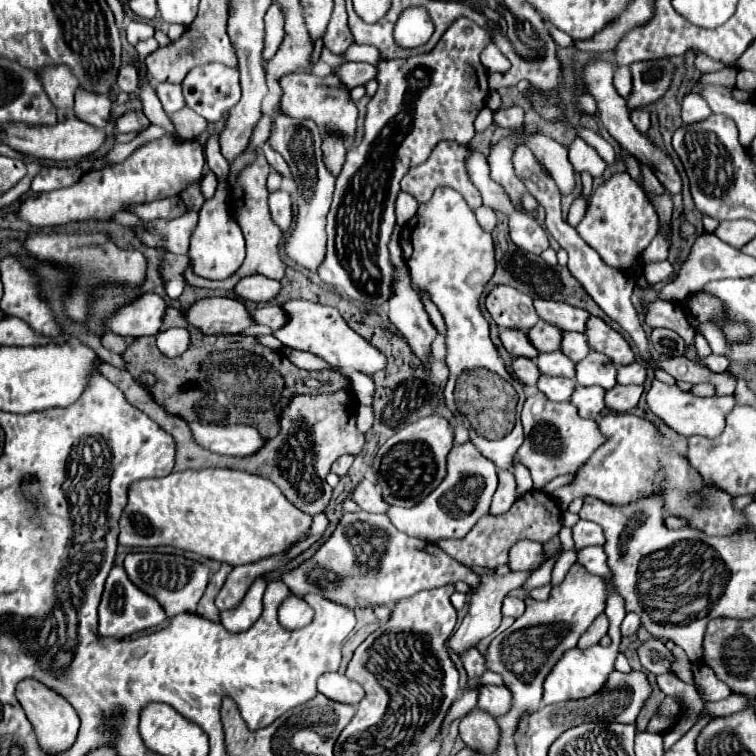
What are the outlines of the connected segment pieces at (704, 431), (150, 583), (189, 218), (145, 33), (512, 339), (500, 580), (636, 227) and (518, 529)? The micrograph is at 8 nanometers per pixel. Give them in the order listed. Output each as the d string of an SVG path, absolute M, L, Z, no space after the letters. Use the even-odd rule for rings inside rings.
M655 379L651 383L651 388L646 394L647 405L650 410L664 421L671 429L677 433L691 437L691 435L701 435L701 437L717 437L725 429L725 415L735 407L735 401L731 395L727 397L695 397L691 393L681 391L677 385L667 385L663 381Z
M129 553L125 557L125 571L141 591L149 593L163 605L169 619L177 613L195 613L197 601L201 599L209 579L207 565L191 561L181 555L165 555L165 553Z
M183 215L171 221L157 219L149 221L149 231L139 233L141 241L147 247L163 247L175 255L187 255L189 251L189 235L197 225L197 215Z
M131 21L129 25L127 25L127 41L135 47L139 41L145 41L145 39L149 39L149 37L153 37L153 33L155 33L155 29L151 27L151 25L147 25L147 23L141 23L141 21Z
M505 329L505 331L501 331L499 337L501 337L503 347L505 347L511 355L521 355L521 357L535 359L537 353L539 353L539 351L529 343L529 339L527 339L527 335L525 335L523 331L517 331L517 329L509 331L509 329Z
M519 571L519 573L507 573L503 577L495 575L495 573L483 573L479 575L481 583L471 589L469 593L469 607L467 607L467 615L463 617L463 623L459 625L459 629L451 635L449 639L449 647L455 651L455 653L461 653L463 649L469 649L469 647L475 647L479 639L487 637L489 633L493 633L499 623L501 623L501 601L505 595L509 595L513 589L519 589L523 587L523 583L533 575L533 571Z
M613 173L591 195L587 213L575 227L579 237L591 245L605 265L629 273L641 251L651 243L659 231L659 217L641 185L629 173Z
M529 491L523 497L519 497L507 513L503 513L499 517L485 515L483 519L477 521L477 525L463 539L439 539L437 547L441 547L447 555L451 555L453 559L457 559L459 563L463 563L467 567L495 569L497 565L507 563L507 553L509 553L511 545L517 543L519 539L549 541L553 535L557 535L561 529L559 517L561 517L561 511L549 493Z

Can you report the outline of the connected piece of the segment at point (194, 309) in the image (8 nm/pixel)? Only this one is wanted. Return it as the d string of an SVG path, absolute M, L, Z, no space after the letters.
M227 297L199 299L183 313L187 323L197 327L203 335L241 333L245 327L253 325L251 313L245 309L245 305Z

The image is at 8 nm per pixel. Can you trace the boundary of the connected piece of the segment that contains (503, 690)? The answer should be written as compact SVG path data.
M483 685L479 687L479 709L491 713L493 717L499 717L509 711L511 707L511 693L507 687L499 685Z

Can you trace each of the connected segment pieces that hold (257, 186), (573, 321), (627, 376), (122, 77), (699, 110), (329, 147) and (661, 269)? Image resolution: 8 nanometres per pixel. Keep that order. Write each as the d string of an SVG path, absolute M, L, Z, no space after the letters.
M257 155L257 159L253 163L249 163L243 171L237 173L235 183L231 185L231 209L235 213L235 221L241 225L245 241L247 241L247 257L243 261L243 265L229 277L223 281L209 281L209 279L201 279L193 273L193 265L189 263L185 269L185 279L189 285L193 287L201 287L201 289L233 289L235 283L245 277L245 275L255 275L261 273L269 279L281 279L285 265L281 261L281 229L273 223L271 215L269 215L269 205L267 205L267 175L269 175L269 163L265 163L263 155Z
M535 299L533 301L537 315L563 329L563 331L585 331L585 321L589 319L589 313L583 309L577 309L573 305L565 305L559 301L545 301L545 299Z
M629 363L629 365L621 365L617 371L617 381L633 381L637 385L643 385L645 381L645 367L641 363Z
M135 65L121 67L119 77L117 77L117 85L125 93L135 93L139 89L139 71L137 71L137 67Z
M697 87L685 95L683 103L681 103L681 119L683 119L683 125L691 125L691 123L697 123L697 121L703 121L711 115L709 111L709 105L697 95Z
M325 137L323 139L323 163L329 169L329 173L335 177L341 173L341 167L345 163L345 143L341 137Z
M669 261L649 263L649 265L645 265L643 275L645 275L645 279L647 279L651 285L661 283L661 281L667 281L667 279L673 277L673 265L671 265Z

